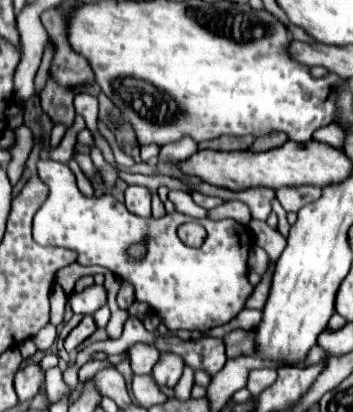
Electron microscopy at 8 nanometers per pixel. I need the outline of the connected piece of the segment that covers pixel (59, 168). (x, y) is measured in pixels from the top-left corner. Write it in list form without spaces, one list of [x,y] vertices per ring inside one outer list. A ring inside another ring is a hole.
[[[40,160],[38,176],[48,186],[48,198],[34,216],[34,240],[44,246],[50,244],[50,246],[62,246],[62,248],[74,250],[78,254],[78,260],[76,260],[78,264],[104,266],[110,272],[114,272],[118,278],[130,280],[136,290],[136,300],[150,304],[150,308],[162,316],[168,330],[200,330],[200,332],[204,332],[208,328],[230,322],[244,308],[244,302],[252,292],[252,286],[248,282],[248,264],[246,264],[248,252],[252,246],[252,238],[250,238],[248,228],[242,226],[240,222],[210,220],[210,218],[200,220],[200,224],[208,232],[206,242],[200,248],[190,248],[190,246],[182,244],[176,236],[176,230],[180,224],[194,220],[186,214],[174,212],[174,214],[166,214],[164,218],[158,218],[158,220],[134,218],[126,210],[126,206],[110,194],[104,194],[100,198],[84,196],[76,186],[74,174],[62,162],[54,162],[54,160],[42,162]],[[146,236],[148,236],[148,254],[144,256],[144,260],[134,260],[134,258],[126,256],[126,248],[132,246],[134,242],[140,242]]]

